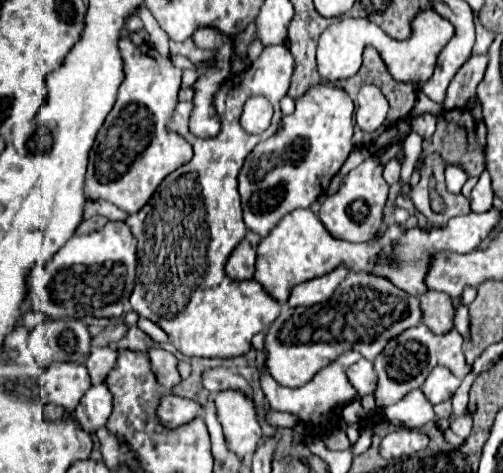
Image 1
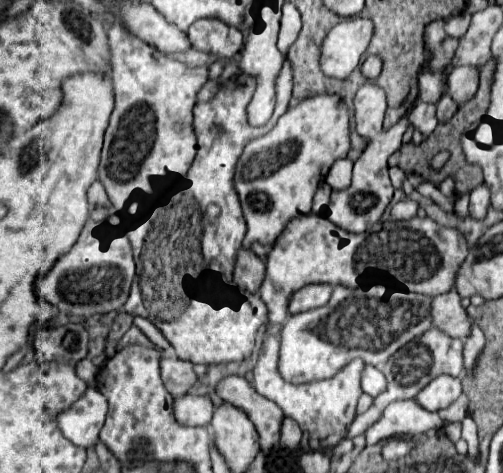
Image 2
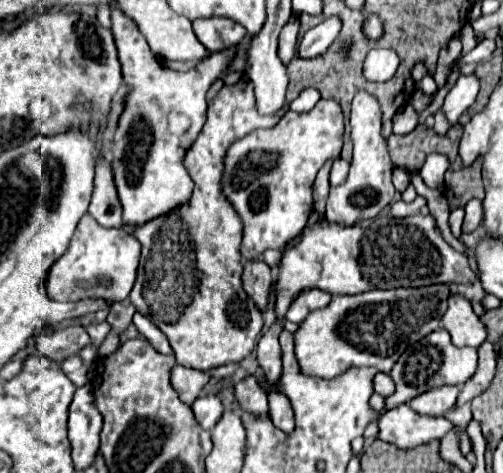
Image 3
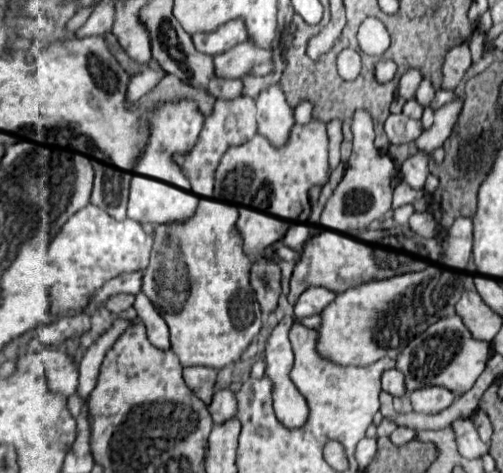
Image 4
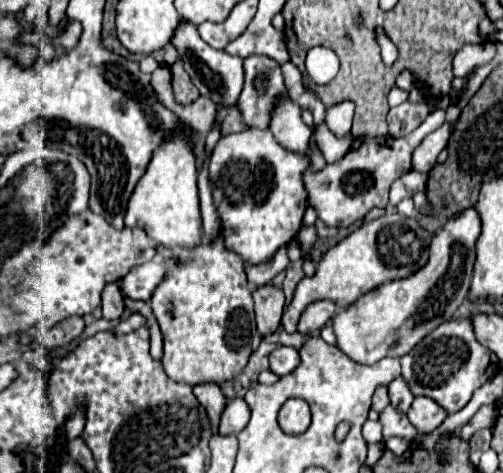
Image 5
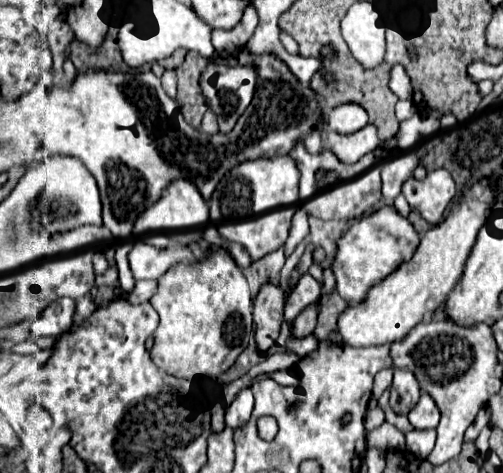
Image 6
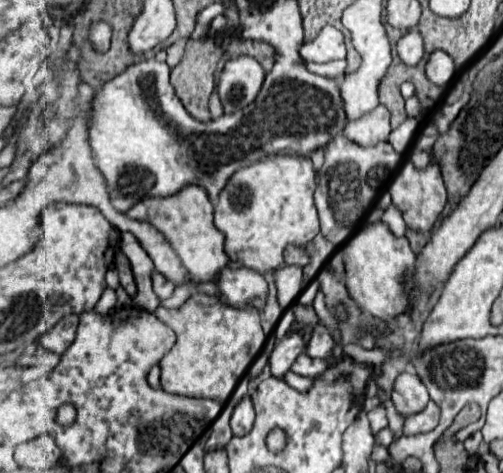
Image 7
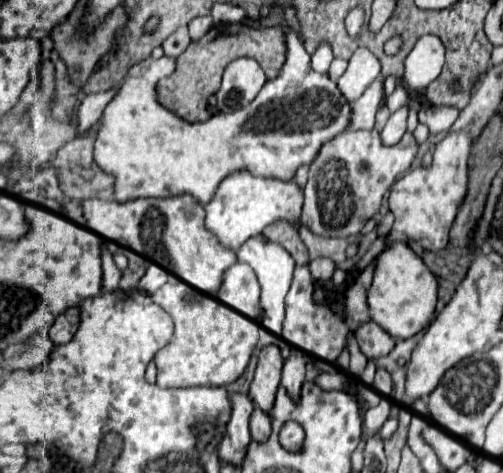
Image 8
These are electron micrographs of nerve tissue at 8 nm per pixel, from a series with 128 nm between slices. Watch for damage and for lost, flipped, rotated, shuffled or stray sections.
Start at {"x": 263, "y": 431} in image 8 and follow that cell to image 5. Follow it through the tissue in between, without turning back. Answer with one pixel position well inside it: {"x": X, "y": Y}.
{"x": 236, "y": 416}

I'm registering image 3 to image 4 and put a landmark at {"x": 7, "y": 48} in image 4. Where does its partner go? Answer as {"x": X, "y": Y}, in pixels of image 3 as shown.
{"x": 10, "y": 36}

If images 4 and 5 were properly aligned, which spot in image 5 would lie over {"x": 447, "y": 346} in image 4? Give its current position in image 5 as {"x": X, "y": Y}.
{"x": 445, "y": 355}

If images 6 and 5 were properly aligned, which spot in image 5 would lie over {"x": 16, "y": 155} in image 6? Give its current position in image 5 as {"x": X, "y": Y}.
{"x": 12, "y": 143}

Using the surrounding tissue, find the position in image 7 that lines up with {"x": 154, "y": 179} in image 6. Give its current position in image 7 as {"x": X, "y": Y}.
{"x": 155, "y": 169}

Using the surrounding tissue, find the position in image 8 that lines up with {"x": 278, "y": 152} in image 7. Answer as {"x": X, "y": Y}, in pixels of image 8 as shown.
{"x": 265, "y": 149}

